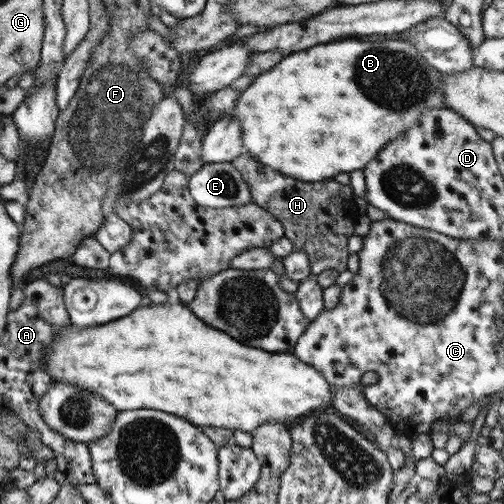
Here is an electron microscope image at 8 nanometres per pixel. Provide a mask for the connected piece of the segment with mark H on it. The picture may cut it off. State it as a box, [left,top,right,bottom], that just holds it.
[230,152,356,275]

